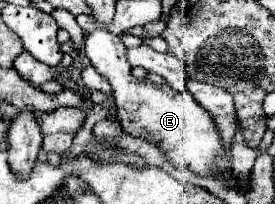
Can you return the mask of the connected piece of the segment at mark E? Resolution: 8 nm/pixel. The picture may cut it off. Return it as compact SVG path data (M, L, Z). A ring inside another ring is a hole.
M108 29L92 31L86 37L84 45L86 57L90 59L92 67L112 85L118 107L118 121L126 133L134 137L148 135L148 139L156 141L158 147L166 153L168 159L174 161L178 169L192 169L196 173L224 179L220 175L214 175L212 171L212 161L220 153L218 129L214 127L208 111L204 111L188 91L178 93L168 85L154 85L150 81L134 79L126 61L126 47L120 41L120 35L114 35Z

